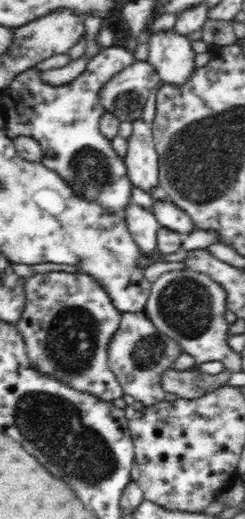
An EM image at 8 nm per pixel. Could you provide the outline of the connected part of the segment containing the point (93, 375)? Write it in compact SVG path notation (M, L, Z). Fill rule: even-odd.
M61 271L29 277L25 280L24 292L25 305L16 328L25 342L32 367L103 400L122 397L122 387L106 357L106 345L117 331L121 312L103 284L88 273Z

